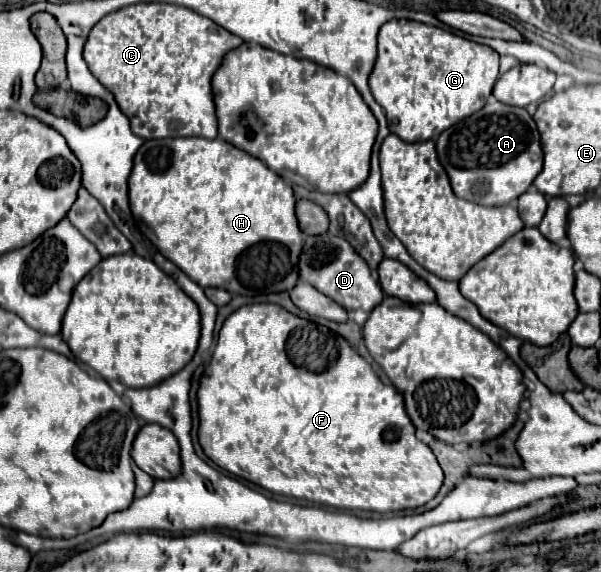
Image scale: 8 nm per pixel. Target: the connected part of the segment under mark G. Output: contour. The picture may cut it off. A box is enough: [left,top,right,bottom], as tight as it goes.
[369,19,499,141]

